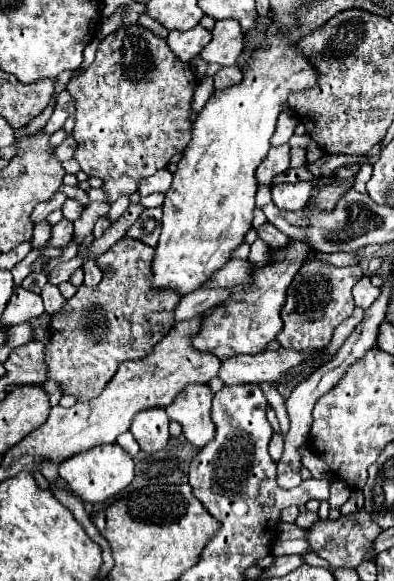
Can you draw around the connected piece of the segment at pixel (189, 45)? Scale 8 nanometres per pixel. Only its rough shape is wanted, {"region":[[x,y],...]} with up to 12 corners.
{"region":[[201,25],[171,31],[167,43],[177,59],[191,63],[211,41]]}

